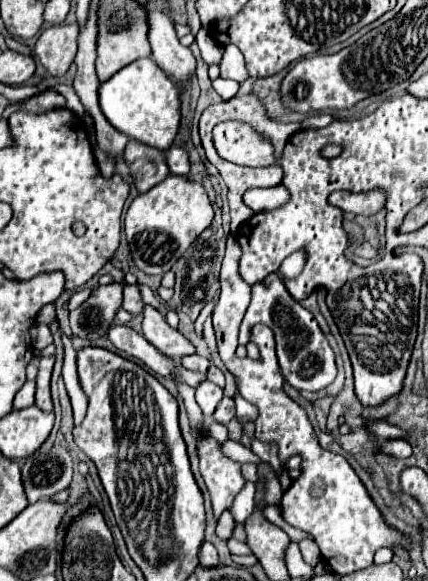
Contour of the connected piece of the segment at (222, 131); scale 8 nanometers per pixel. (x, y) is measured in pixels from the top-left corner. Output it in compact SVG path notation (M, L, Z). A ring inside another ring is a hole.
M219 123L213 129L213 143L223 159L239 165L266 167L275 161L271 143L257 137L247 123Z

